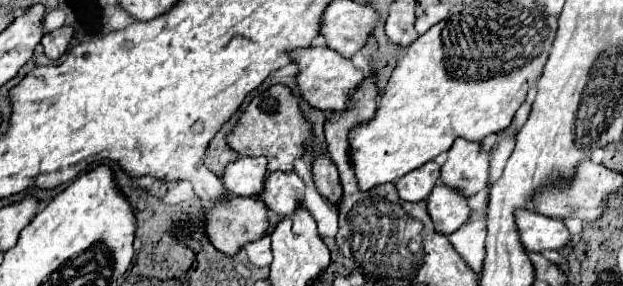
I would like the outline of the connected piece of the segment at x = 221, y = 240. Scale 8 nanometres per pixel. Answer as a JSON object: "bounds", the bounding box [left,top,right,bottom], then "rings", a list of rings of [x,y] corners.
{"bounds":[208,198,268,256],"rings":[[[230,198],[228,204],[220,204],[208,210],[208,238],[224,254],[234,256],[246,244],[256,242],[268,234],[268,208],[256,198]]]}

